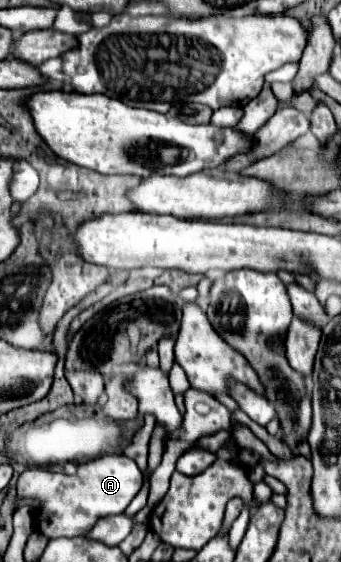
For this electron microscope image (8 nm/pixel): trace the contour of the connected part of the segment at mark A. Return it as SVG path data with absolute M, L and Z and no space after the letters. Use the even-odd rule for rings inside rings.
M110 454L110 456L90 460L86 464L80 464L76 474L72 474L72 476L42 470L42 468L30 468L30 470L22 472L18 478L18 498L32 496L32 498L42 502L42 508L36 512L36 530L38 532L42 532L48 538L62 538L62 536L70 538L70 536L82 536L90 528L90 524L94 524L96 518L122 514L126 510L126 506L132 502L132 498L138 494L140 486L142 486L142 472L136 466L136 462L126 458L126 456Z

